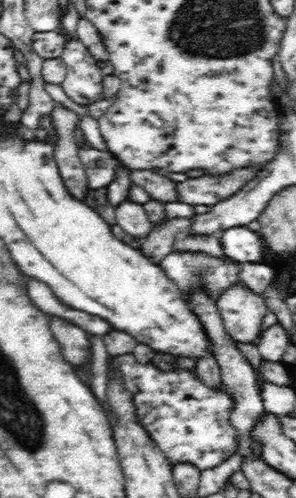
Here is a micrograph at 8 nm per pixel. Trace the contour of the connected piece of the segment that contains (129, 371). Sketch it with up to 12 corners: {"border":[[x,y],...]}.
{"border":[[113,357],[139,424],[172,464],[236,453],[232,397],[196,371]]}

